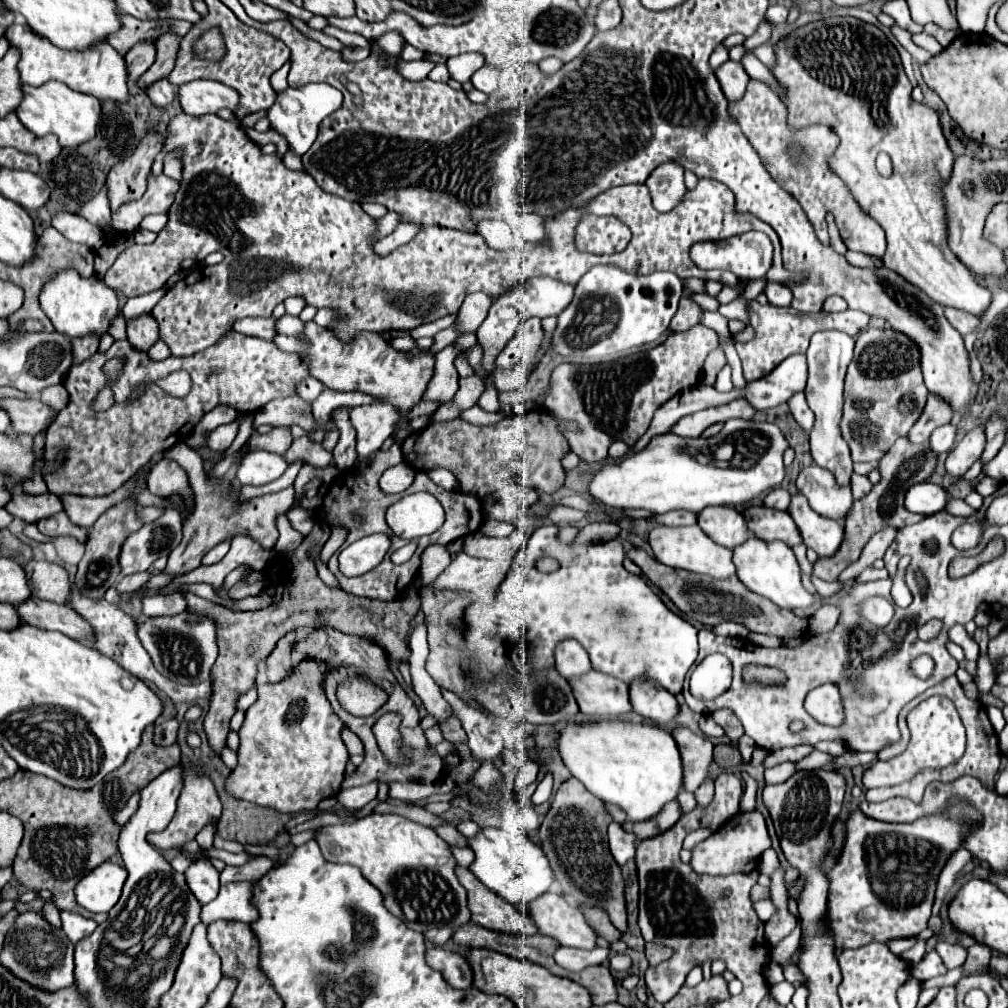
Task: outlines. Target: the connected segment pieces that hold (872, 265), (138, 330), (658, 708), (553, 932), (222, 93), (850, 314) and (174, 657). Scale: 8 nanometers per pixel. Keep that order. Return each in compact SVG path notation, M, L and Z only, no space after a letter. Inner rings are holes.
M846 251L844 257L854 267L862 267L862 269L880 269L880 267L884 267L882 259L872 257L872 255L864 255L864 253L858 253L858 251Z
M144 313L134 319L126 319L126 333L128 341L142 351L148 351L158 339L158 323L154 321L152 313Z
M632 681L630 701L638 715L654 721L656 725L676 721L680 709L676 697L666 693L660 685L654 685L654 681Z
M544 893L530 903L530 917L542 935L556 939L564 947L594 949L598 935L586 923L584 913L572 907L562 895Z
M196 79L184 83L180 85L178 95L180 95L182 109L188 115L218 113L220 109L236 111L240 107L238 91L212 79Z
M756 299L748 301L748 323L756 331L754 339L748 343L738 343L736 351L742 359L744 367L744 377L748 381L760 379L768 375L776 365L780 365L788 355L794 353L806 353L810 337L816 331L824 329L838 329L844 331L852 337L856 337L860 331L868 327L868 315L862 311L847 309L843 312L827 313L820 311L817 313L796 313L792 307L776 307L776 305L760 305Z
M182 611L178 615L162 615L162 617L146 617L140 615L136 623L136 633L144 649L154 661L154 667L168 679L180 685L198 685L210 679L212 665L218 657L216 645L216 621L206 615Z

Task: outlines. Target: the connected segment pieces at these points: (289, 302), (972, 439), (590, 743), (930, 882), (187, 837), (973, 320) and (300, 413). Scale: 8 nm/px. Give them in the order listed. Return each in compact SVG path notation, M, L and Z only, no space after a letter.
M290 297L284 301L284 305L288 315L300 315L300 311L306 307L306 301L302 297Z
M974 429L970 431L950 453L948 453L948 459L946 459L946 471L960 479L980 457L980 453L984 451L984 443L986 443L986 437L984 437L984 429Z
M608 721L608 723L584 723L584 725L566 725L566 729L560 733L560 741L558 741L558 749L560 749L560 755L562 755L562 761L564 765L568 767L568 771L592 793L596 795L598 799L606 801L606 803L614 803L618 805L626 815L628 815L628 821L648 821L652 817L656 817L666 803L670 801L676 801L680 791L684 789L684 777L682 777L682 757L680 757L680 751L676 747L676 741L674 737L660 729L660 727L652 727L652 725L642 725L642 723L626 723L626 721Z
M950 797L942 813L920 817L912 823L884 823L854 811L846 821L846 845L838 865L828 873L830 879L830 927L834 929L836 947L860 947L872 941L886 943L890 937L918 935L928 927L932 915L938 875L950 855L964 845L968 835L982 825L982 813L966 797Z
M184 769L184 789L178 799L178 809L170 821L170 825L162 832L149 833L147 840L158 849L170 849L170 847L180 847L196 837L196 833L210 821L218 819L222 813L222 801L218 797L216 787L206 775L198 775L192 769Z
M946 307L946 319L952 323L952 327L960 333L960 335L968 335L974 333L980 327L980 319L966 313L966 311L958 311L952 307Z
M300 397L274 399L268 405L264 405L262 411L258 411L254 415L254 425L252 427L258 429L260 425L272 425L272 427L300 425L302 429L310 431L314 427L312 407L310 407L310 403L302 401Z

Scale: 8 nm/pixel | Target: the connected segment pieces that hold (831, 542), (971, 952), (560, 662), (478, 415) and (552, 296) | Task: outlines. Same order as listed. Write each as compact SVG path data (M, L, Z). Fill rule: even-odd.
M798 493L792 497L788 513L798 525L804 545L812 547L818 557L832 557L838 553L844 539L844 525L838 521L830 521L818 513L814 513L808 505L808 499Z
M974 943L972 947L968 947L968 959L964 967L968 973L974 973L980 965L988 965L988 961L990 961L990 947Z
M562 641L554 653L556 657L556 671L564 677L580 677L592 671L590 665L590 657L588 653L582 649L582 645L578 645L578 641Z
M478 405L466 409L466 411L460 411L460 417L464 421L470 421L470 423L476 423L476 425L490 425L494 421L500 421L506 417L506 413L488 413L484 409L480 409Z
M534 277L530 281L526 281L522 287L518 289L510 289L508 293L500 295L492 307L488 317L484 319L484 323L478 329L478 341L484 347L484 367L488 371L494 371L494 359L496 355L504 349L504 345L514 337L516 329L520 327L522 321L530 319L530 317L550 317L550 315L558 315L568 303L570 297L574 297L574 287L562 281L556 281L552 277Z

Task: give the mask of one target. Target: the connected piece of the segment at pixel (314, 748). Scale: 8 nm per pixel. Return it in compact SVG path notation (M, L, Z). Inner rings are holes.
M304 659L294 665L290 675L280 683L258 683L258 699L246 711L246 721L240 729L238 767L228 777L228 791L234 797L252 801L256 805L272 807L280 813L314 811L326 797L338 795L344 781L344 767L348 763L348 751L340 737L344 723L328 705L324 693L324 681L334 667L320 659Z

